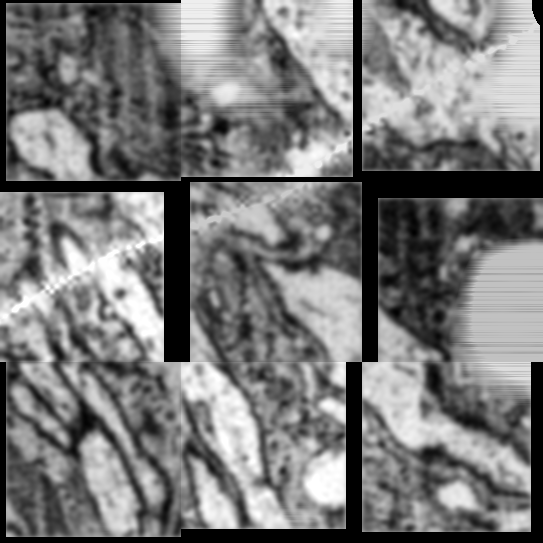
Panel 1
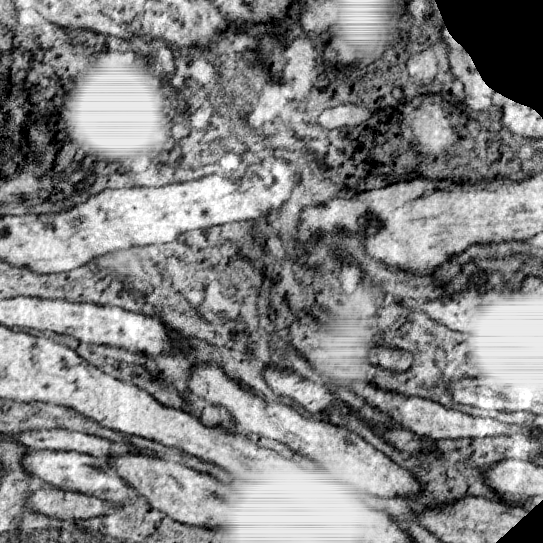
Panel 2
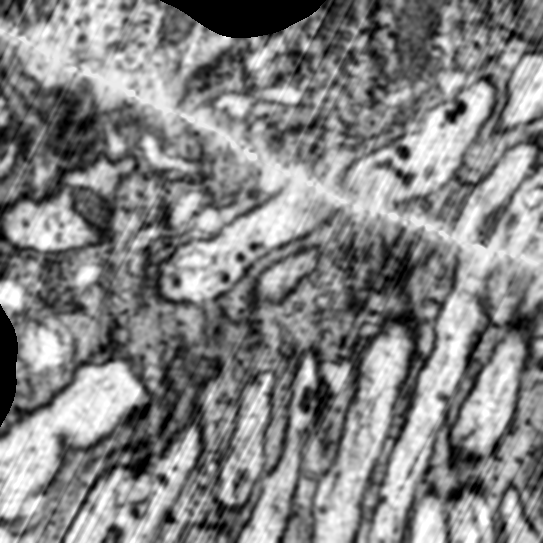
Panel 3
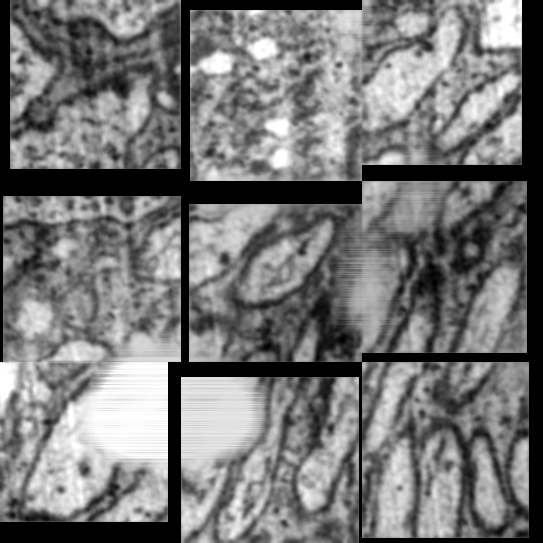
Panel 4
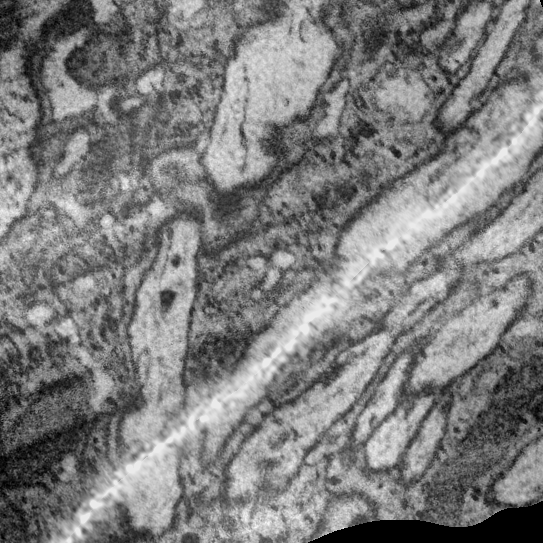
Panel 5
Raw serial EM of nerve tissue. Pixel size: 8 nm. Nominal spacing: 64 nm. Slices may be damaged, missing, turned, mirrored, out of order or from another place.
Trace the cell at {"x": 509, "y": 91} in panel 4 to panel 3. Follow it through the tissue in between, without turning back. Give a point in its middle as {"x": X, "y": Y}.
{"x": 517, "y": 164}

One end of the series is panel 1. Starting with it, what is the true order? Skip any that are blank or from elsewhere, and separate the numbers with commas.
1, 5, 2, 3, 4

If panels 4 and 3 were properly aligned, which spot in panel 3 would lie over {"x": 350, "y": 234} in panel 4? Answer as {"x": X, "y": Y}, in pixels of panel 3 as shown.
{"x": 349, "y": 243}

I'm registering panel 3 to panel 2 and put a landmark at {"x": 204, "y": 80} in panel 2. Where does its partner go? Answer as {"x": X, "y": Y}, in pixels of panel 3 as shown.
{"x": 171, "y": 150}

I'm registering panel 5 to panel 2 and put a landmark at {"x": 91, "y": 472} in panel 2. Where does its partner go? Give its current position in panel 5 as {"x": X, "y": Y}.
{"x": 392, "y": 437}

